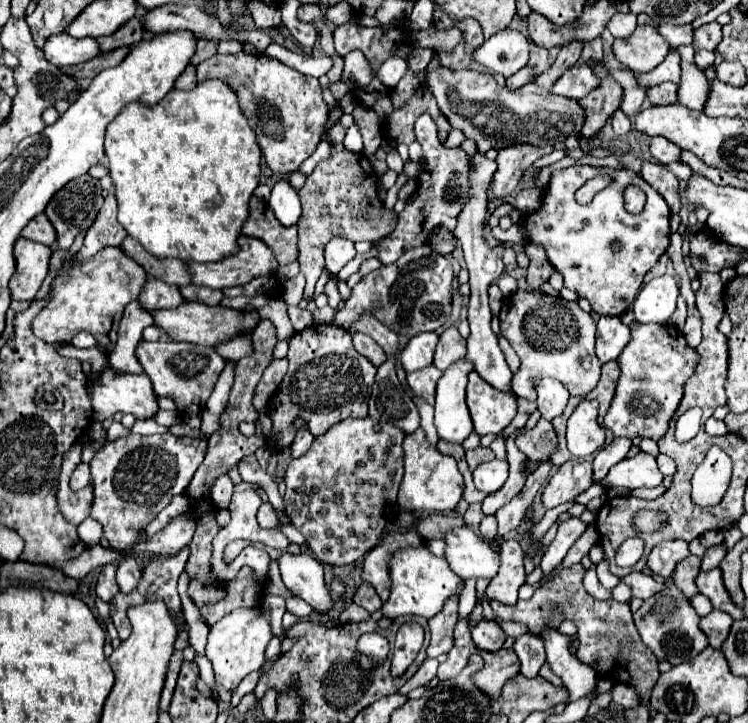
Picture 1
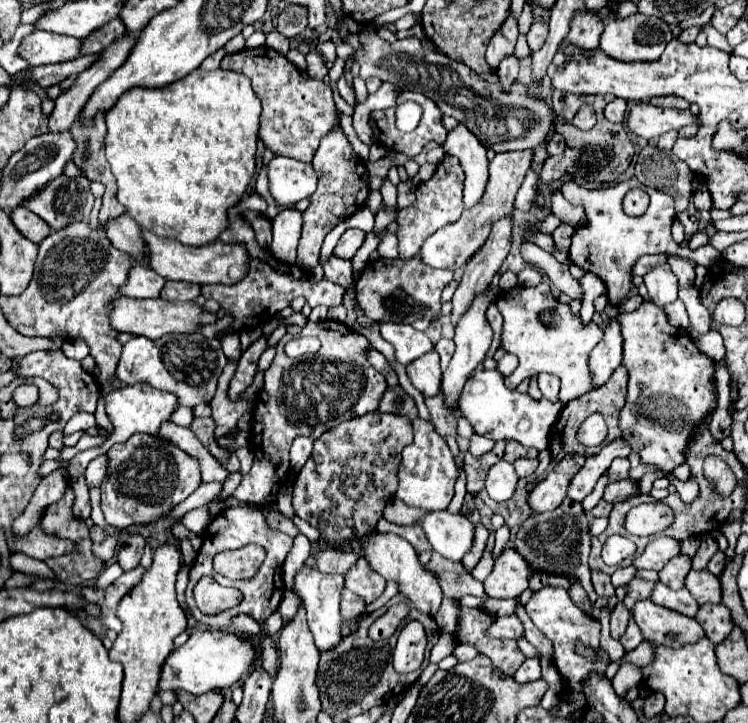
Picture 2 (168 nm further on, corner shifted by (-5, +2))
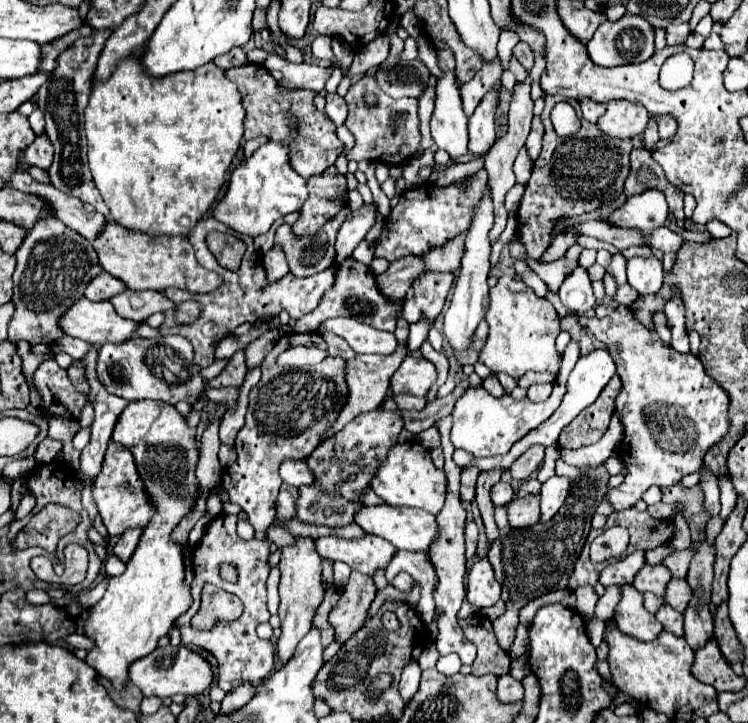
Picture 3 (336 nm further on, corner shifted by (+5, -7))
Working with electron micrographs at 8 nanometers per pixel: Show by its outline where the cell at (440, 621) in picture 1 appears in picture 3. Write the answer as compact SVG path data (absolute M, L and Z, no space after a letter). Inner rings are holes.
M467 522L467 526L465 526L465 544L467 544L465 556L467 558L473 558L477 552L477 538L479 538L479 532L477 532L475 522Z

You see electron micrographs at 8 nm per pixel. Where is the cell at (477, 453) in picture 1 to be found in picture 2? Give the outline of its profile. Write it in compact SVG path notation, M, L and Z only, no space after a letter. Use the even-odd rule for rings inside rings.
M495 443L495 449L485 453L483 457L473 457L471 453L465 453L465 475L467 475L467 493L479 493L485 489L485 479L489 469L501 461L505 443Z

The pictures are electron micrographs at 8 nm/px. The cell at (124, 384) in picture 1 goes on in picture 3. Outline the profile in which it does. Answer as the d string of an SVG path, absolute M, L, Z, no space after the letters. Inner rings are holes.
M157 400L129 402L115 424L113 442L119 442L133 452L145 490L151 500L157 502L157 514L143 530L139 546L127 562L127 570L109 580L105 596L93 606L85 624L87 636L97 642L95 648L89 650L85 662L99 670L99 674L111 680L113 688L121 692L129 682L129 666L133 660L151 654L157 648L159 638L169 634L173 622L191 604L189 586L183 584L183 552L171 542L169 534L193 508L197 498L199 484L195 466L199 452L195 446L195 430L187 426L175 406Z

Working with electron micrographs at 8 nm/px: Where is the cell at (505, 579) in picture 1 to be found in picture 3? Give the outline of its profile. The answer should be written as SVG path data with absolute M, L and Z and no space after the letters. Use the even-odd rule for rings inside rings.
M487 558L477 560L467 574L467 600L477 608L489 608L501 598L501 584Z

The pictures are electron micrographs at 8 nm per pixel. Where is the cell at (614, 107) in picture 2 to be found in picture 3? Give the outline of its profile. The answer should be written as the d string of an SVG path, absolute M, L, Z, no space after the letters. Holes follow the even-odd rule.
M579 100L581 102L581 110L583 110L583 118L597 124L597 118L601 118L601 114L605 114L605 106L599 104L599 102L593 102L593 100Z

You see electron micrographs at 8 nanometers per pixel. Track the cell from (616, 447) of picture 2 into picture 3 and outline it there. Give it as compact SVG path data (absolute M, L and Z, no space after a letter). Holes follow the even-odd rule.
M553 476L549 478L541 488L541 520L547 522L551 516L557 514L561 504L565 504L565 498L569 496L569 490L573 490L573 480L565 476Z

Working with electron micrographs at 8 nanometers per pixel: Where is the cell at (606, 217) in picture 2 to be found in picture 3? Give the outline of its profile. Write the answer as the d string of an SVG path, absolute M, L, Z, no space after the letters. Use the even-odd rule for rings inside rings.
M647 190L637 196L629 196L621 208L615 208L605 222L619 228L639 230L645 238L661 226L665 226L669 212L665 196L659 190Z

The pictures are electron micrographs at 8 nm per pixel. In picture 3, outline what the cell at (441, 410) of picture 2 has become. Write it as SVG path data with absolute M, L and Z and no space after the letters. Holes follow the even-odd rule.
M401 394L401 396L393 396L397 406L399 408L405 408L405 410L423 410L425 408L425 398L415 398L415 396L407 396L407 394Z

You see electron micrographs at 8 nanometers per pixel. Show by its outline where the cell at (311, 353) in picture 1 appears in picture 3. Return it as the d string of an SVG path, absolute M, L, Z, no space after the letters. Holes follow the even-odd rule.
M291 334L283 336L261 364L263 376L249 392L249 408L245 426L235 440L237 460L223 470L221 486L229 494L229 502L239 504L257 532L265 532L275 518L275 500L281 488L277 476L279 466L287 458L307 458L321 442L321 434L333 426L333 418L345 406L349 386L345 386L345 360L327 356L321 364L309 368L281 368L275 364L275 356L289 346L317 346L327 350L321 334Z

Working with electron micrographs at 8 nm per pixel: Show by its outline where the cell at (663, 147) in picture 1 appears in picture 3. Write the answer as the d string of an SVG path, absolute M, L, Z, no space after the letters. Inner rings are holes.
M655 118L649 120L649 126L645 128L643 138L645 138L645 148L647 148L647 150L653 150L653 148L657 146L657 142L661 140L661 138L659 138L659 132L657 132L657 122L655 122Z

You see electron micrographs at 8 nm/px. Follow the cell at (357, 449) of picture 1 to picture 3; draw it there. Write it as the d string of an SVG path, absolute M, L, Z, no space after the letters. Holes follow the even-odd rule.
M371 410L359 414L345 430L337 432L333 438L321 442L313 454L307 458L307 466L313 472L315 480L309 486L299 488L297 520L303 524L329 526L339 528L353 522L353 514L361 510L361 496L369 490L369 478L377 472L381 458L385 458L387 450L397 444L399 432L403 428L403 420L399 412Z

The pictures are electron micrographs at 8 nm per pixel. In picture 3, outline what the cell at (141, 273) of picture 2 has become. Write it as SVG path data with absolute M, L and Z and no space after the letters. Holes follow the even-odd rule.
M103 272L89 282L89 286L85 290L85 298L95 300L95 302L109 300L109 298L113 298L113 294L121 294L121 290L127 290L125 282L117 282L117 278Z

